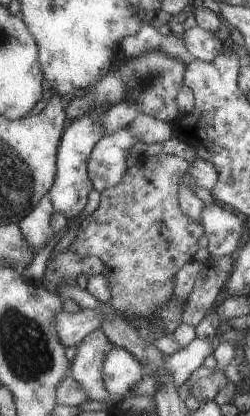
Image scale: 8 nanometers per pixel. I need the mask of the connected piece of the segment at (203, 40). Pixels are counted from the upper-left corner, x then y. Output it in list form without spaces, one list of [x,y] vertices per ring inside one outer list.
[[[198,25],[184,30],[181,42],[193,59],[201,62],[212,61],[222,51],[222,41]]]

